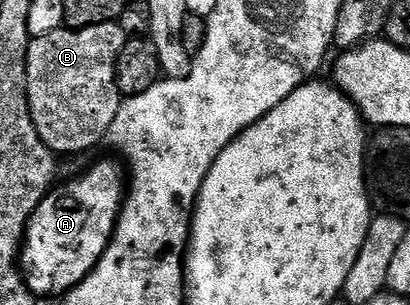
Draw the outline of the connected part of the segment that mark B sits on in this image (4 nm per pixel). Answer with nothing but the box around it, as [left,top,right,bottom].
[24,22,125,156]

